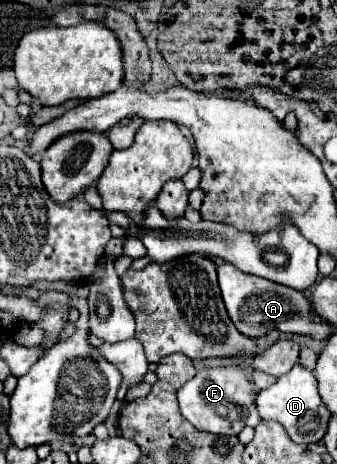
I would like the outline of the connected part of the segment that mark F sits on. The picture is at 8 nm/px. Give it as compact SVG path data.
M206 368L198 372L178 390L178 402L182 416L192 422L198 430L236 436L244 426L258 426L260 416L254 404L254 388L244 368Z

